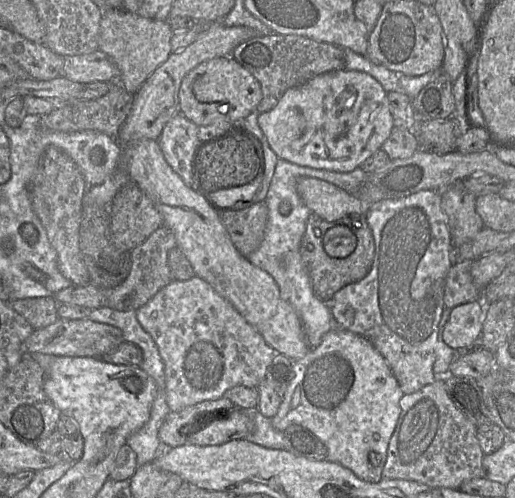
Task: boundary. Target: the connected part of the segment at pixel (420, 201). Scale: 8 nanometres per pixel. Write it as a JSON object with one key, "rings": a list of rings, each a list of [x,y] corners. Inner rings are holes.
{"rings":[[[421,190],[406,197],[378,201],[366,206],[365,217],[375,243],[372,269],[361,281],[339,290],[329,307],[337,326],[370,341],[386,360],[401,391],[412,394],[437,378],[433,365],[439,323],[445,308],[445,280],[455,263],[447,216],[441,207],[441,191]]]}

